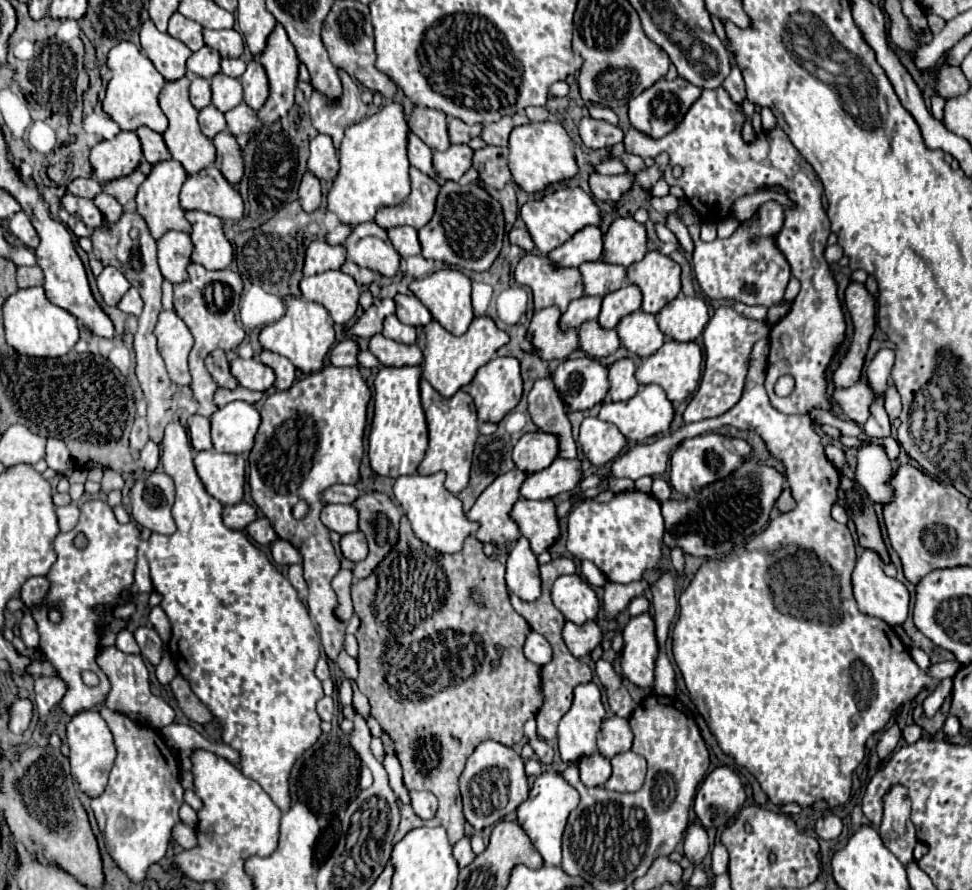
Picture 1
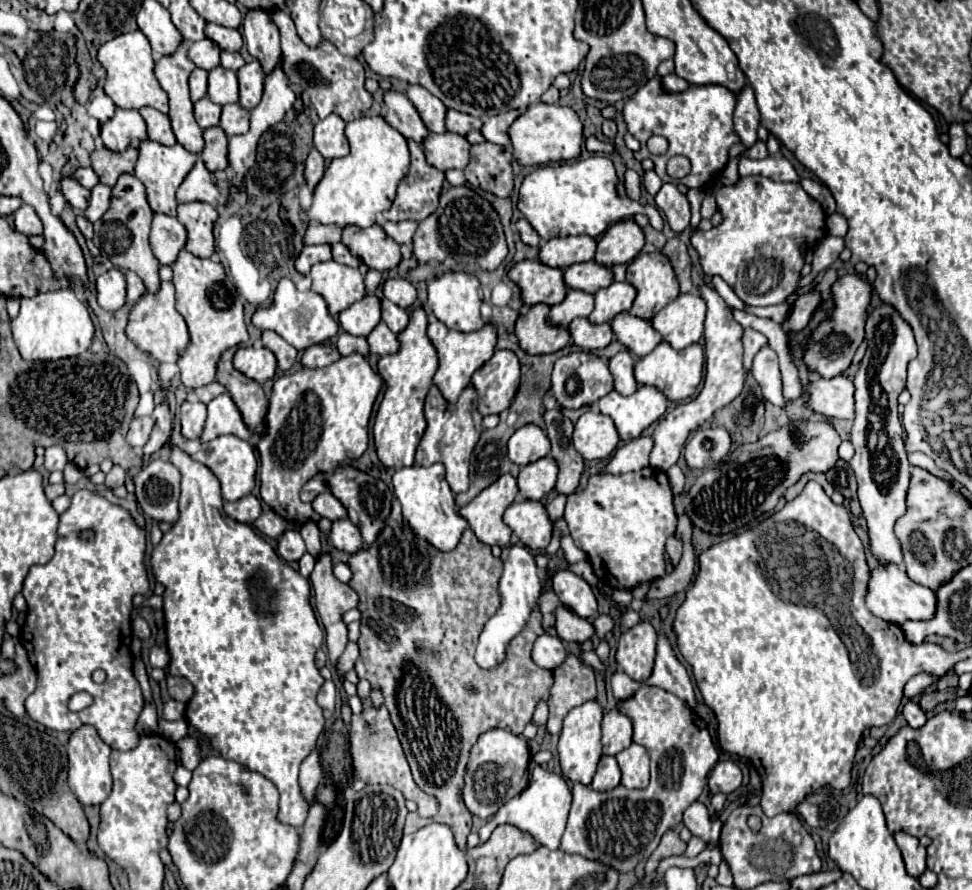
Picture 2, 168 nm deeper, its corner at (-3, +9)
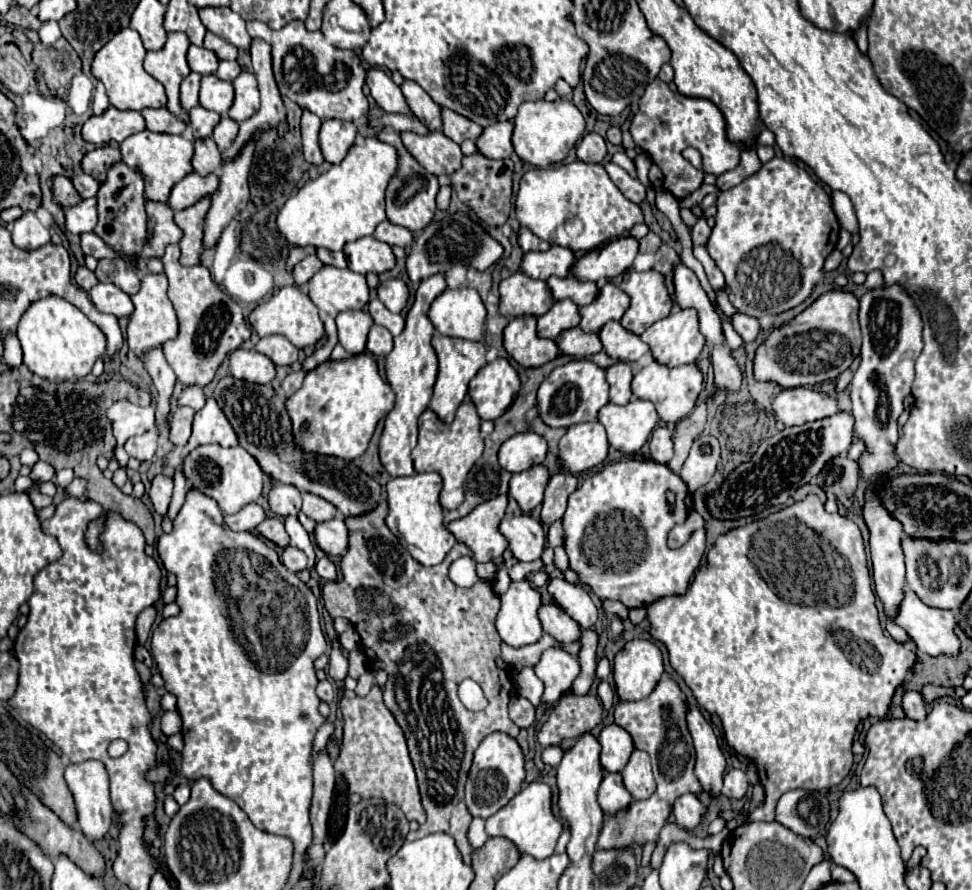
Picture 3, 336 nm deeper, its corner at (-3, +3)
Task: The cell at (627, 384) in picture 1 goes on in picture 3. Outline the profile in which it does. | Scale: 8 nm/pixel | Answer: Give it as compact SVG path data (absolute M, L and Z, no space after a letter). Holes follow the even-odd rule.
M614 363L612 367L606 369L606 379L610 383L610 401L616 405L624 405L630 401L632 391L630 391L630 383L632 383L632 371L628 363Z

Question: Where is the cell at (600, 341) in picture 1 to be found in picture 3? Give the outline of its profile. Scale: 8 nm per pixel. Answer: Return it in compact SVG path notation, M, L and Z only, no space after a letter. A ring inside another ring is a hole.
M580 327L560 333L556 343L564 355L572 355L572 357L590 357L602 351L600 337L596 333L586 333Z

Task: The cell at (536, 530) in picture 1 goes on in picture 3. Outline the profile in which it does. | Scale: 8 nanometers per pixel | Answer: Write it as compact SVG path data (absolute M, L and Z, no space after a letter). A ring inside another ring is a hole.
M526 513L506 517L500 523L500 533L508 539L512 555L518 561L534 561L542 557L546 535L538 519Z

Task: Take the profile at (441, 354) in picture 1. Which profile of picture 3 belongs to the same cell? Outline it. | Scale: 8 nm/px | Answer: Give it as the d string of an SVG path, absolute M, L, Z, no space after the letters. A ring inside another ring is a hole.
M434 335L432 347L438 355L440 369L438 369L438 379L436 379L436 385L434 385L434 395L432 395L428 407L442 421L452 423L458 405L464 401L464 397L468 393L470 379L486 365L486 345L480 343L480 341L466 341L466 339L452 339L452 337L446 337L446 335Z

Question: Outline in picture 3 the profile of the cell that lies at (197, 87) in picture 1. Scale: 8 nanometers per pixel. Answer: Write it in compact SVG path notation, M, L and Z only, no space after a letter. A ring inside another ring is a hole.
M190 73L190 75L184 79L184 83L180 85L180 103L182 103L184 111L190 111L192 107L198 105L200 79L202 79L202 75L198 75L198 73Z

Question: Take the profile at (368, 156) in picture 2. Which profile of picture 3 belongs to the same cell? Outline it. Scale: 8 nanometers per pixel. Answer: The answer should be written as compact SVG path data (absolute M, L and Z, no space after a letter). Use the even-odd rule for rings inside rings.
M366 137L364 143L354 143L346 155L346 159L336 167L332 165L326 173L320 177L308 181L296 195L292 195L284 207L278 213L278 229L288 239L290 245L314 245L326 247L326 249L342 249L344 243L352 239L360 239L366 235L372 235L376 225L386 219L384 211L384 191L388 187L388 181L394 177L398 167L398 153L392 145L380 141L378 137Z

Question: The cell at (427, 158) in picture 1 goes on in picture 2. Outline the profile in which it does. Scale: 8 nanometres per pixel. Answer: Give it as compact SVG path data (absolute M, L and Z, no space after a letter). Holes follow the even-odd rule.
M384 91L384 103L386 103L384 119L406 139L414 139L420 145L428 135L428 129L422 123L412 101L398 91Z

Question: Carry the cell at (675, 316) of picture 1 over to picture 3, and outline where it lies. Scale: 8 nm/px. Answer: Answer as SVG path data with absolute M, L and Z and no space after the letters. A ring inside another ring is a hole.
M696 309L670 313L650 325L640 337L650 345L654 359L668 367L694 363L704 347L704 335L698 329Z

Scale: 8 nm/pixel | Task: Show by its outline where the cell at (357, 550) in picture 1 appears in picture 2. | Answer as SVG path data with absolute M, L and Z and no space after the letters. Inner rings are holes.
M340 519L332 523L332 529L328 533L328 545L346 553L356 553L358 549L362 549L364 543L362 543L360 529L352 525L352 521Z

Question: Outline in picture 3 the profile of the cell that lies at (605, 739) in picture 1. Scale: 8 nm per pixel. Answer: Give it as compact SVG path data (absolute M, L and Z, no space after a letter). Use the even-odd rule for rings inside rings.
M612 723L602 729L598 739L602 743L602 755L600 755L602 767L612 773L622 771L634 751L632 737L620 725Z

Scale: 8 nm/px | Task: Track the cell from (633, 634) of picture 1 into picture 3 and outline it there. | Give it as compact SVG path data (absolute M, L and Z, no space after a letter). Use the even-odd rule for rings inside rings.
M648 639L628 641L614 657L614 683L620 699L648 697L664 673L662 653Z

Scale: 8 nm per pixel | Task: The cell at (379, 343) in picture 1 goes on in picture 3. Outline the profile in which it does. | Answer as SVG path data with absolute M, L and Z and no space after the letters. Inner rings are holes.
M374 325L368 333L368 343L366 351L372 353L374 357L386 357L392 351L392 335L386 327Z

